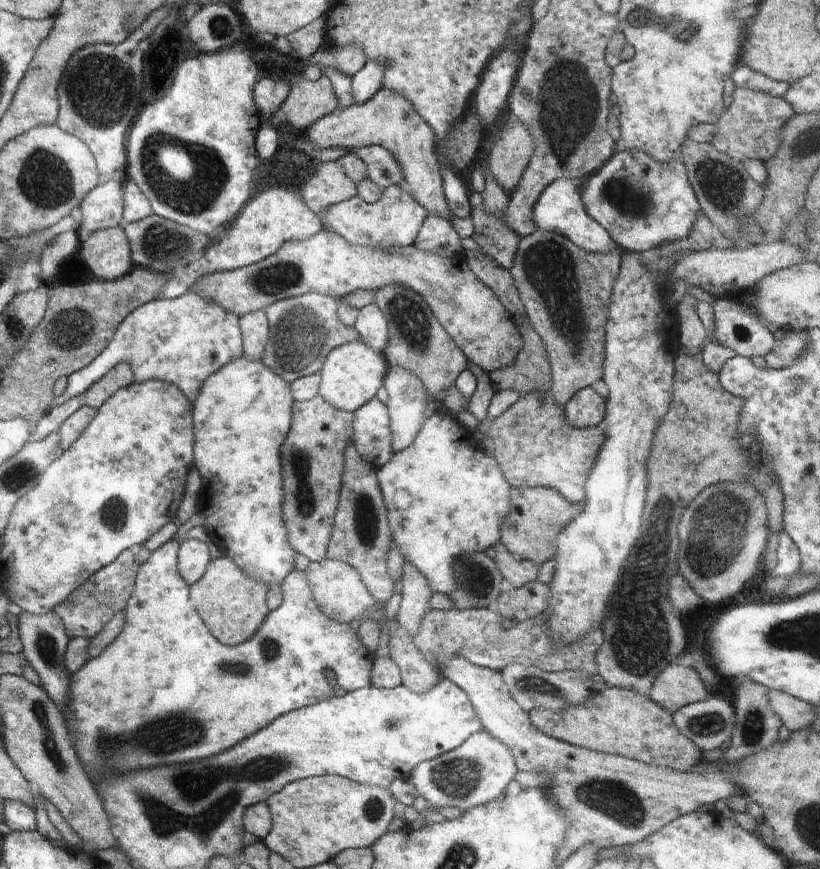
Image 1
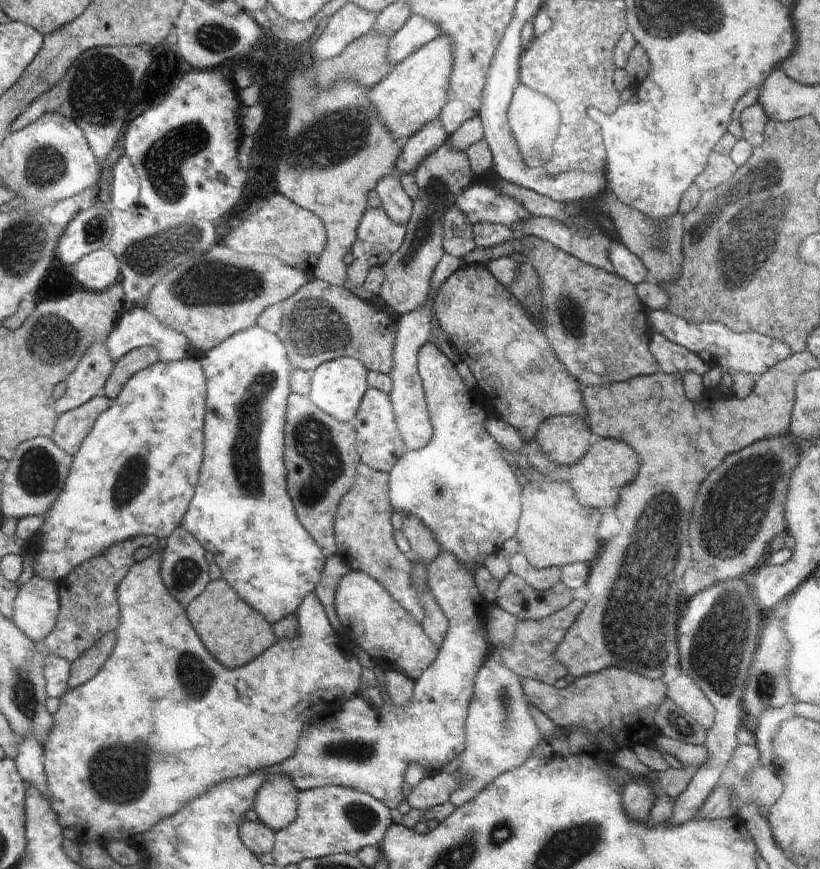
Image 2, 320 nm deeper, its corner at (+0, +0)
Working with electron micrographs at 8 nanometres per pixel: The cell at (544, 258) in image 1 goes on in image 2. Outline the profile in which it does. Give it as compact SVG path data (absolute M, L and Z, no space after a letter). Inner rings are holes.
M528 237L523 242L522 254L527 257L539 276L543 298L543 322L541 331L550 340L557 357L566 370L582 385L604 387L621 383L634 377L656 374L658 361L649 349L650 328L647 323L647 308L638 299L635 286L616 274L587 265L579 258L556 248L538 237Z

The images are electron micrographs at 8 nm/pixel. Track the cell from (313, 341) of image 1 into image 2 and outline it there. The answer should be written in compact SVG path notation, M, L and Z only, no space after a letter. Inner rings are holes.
M322 279L309 280L290 298L279 302L278 306L283 310L283 321L277 335L286 347L292 368L298 367L313 372L317 366L326 361L352 357L359 360L369 371L385 375L391 373L397 321L386 312L385 308L377 309L373 302L363 301L350 289L328 284Z

